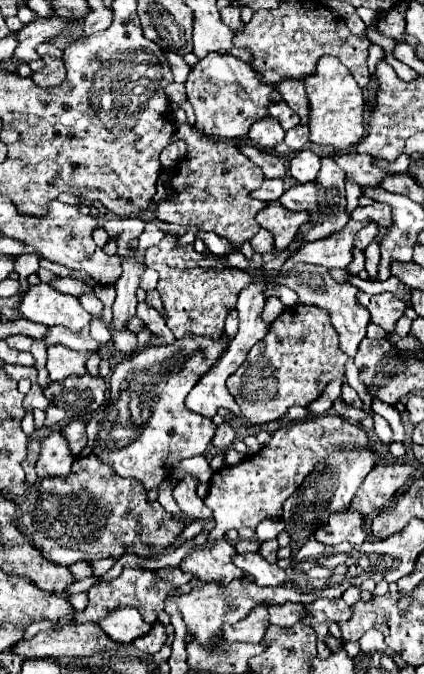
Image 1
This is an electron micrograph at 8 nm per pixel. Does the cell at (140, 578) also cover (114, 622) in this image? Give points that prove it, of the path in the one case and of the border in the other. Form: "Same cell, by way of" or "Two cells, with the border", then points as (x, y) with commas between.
Two cells, with the border (98, 622), (109, 615), (110, 612), (118, 611), (118, 608), (122, 606), (129, 606), (135, 607), (147, 623), (153, 624)

